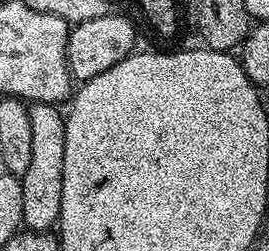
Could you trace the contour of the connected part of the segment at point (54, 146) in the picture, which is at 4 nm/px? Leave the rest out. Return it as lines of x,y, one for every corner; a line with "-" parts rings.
52,104
29,105
32,122
32,162
21,176
24,190
23,225
32,232
50,232
57,225
60,198
64,194
64,134
66,121
63,113

